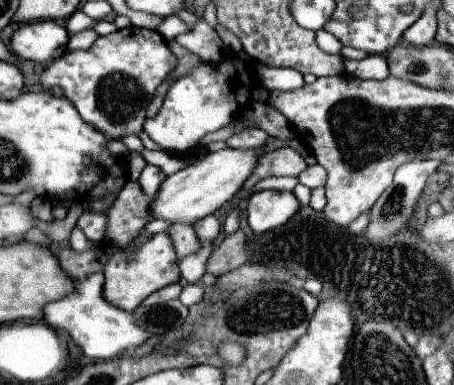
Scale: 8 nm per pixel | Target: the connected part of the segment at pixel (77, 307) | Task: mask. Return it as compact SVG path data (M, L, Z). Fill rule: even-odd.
M92 273L84 281L74 281L74 283L76 283L74 293L66 295L64 299L56 303L48 303L44 307L44 321L54 329L66 331L72 337L72 341L78 347L82 347L82 353L86 357L94 361L106 361L128 349L144 345L150 339L152 333L138 325L134 313L122 311L104 299L102 295L104 275L102 273Z

